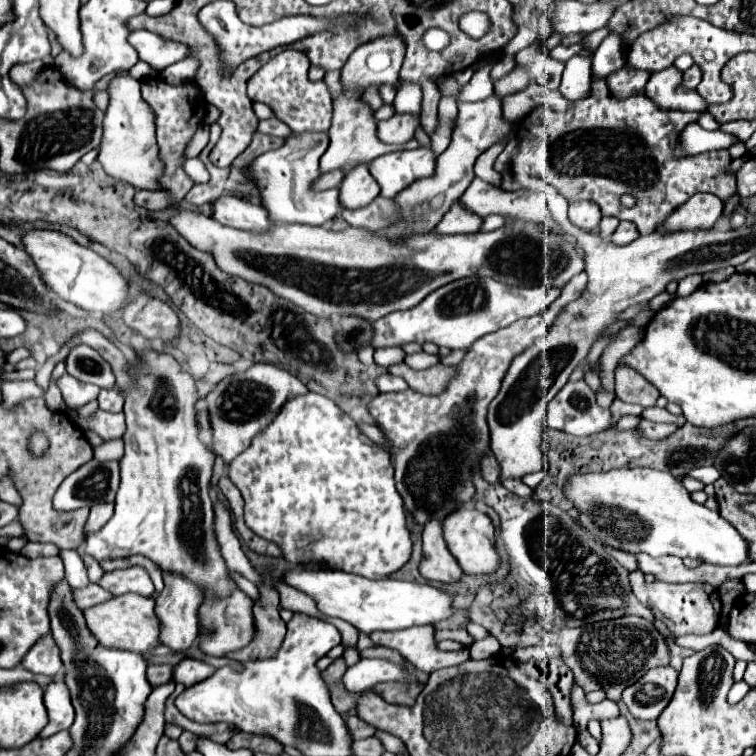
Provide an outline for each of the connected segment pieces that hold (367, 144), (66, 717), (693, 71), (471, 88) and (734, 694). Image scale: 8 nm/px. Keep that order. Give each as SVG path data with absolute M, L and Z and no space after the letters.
M343 89L343 97L339 97L333 103L333 121L331 121L331 129L329 129L331 141L329 141L325 155L321 157L321 173L329 173L335 169L349 171L355 165L369 163L379 155L399 149L397 145L385 145L385 143L377 141L377 131L375 131L377 125L373 119L373 111L359 97L361 97L361 91Z
M53 681L47 685L45 689L45 707L47 707L47 715L49 715L49 723L43 727L43 731L39 733L39 739L43 737L51 737L57 731L69 729L73 723L73 705L69 699L69 689L65 687L63 681Z
M697 65L689 67L685 73L683 73L683 87L689 89L689 87L697 87L701 81L701 69Z
M497 57L493 61L489 61L485 67L475 71L471 81L461 91L461 97L459 97L461 101L479 101L479 99L487 99L493 93L493 83L491 83L489 71L495 63L497 63Z
M739 681L739 683L735 683L733 687L731 687L731 691L729 691L729 697L727 697L727 701L729 701L729 705L735 705L735 703L739 703L743 697L745 697L745 693L749 691L749 685L745 683L745 681Z

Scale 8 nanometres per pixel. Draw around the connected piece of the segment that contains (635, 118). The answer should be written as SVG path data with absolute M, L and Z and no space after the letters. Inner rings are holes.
M593 79L591 97L575 103L573 109L565 113L551 111L549 107L537 107L525 119L525 135L521 137L521 151L531 149L529 165L535 177L553 185L569 203L575 201L593 201L601 207L603 215L625 219L637 225L641 235L653 233L657 223L667 217L677 205L685 203L693 193L715 193L721 201L727 201L735 195L735 175L727 169L731 165L729 151L709 151L695 157L671 157L671 141L679 137L683 125L697 121L697 113L683 111L663 111L645 93L639 93L629 99L613 99L603 79ZM631 193L637 197L637 207L625 209L619 205L619 195Z

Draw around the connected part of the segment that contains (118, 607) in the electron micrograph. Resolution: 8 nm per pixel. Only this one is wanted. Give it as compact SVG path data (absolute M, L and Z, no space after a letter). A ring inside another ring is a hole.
M127 593L121 597L113 597L111 601L105 601L101 605L95 605L91 609L85 609L85 621L91 633L95 633L97 641L105 647L115 647L115 649L127 649L135 653L151 653L155 647L161 647L161 625L155 617L155 599Z

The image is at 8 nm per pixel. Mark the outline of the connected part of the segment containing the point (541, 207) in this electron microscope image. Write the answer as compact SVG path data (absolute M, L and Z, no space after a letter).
M475 177L469 189L459 197L459 201L467 211L479 217L487 217L491 213L511 215L539 223L545 233L557 227L549 209L545 207L543 197L535 191L503 191Z

